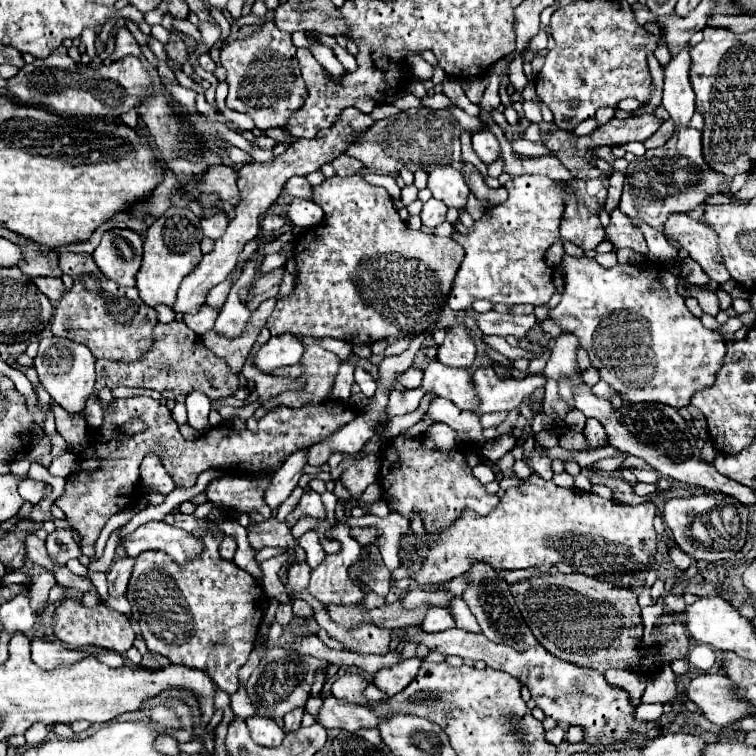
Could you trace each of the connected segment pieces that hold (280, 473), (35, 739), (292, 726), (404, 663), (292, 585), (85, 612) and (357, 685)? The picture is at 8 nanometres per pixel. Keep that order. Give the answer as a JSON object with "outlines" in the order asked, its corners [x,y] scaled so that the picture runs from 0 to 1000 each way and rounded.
{"outlines":[[[[401,593],[398,598],[388,598],[388,603],[377,606],[374,616],[361,627],[358,643],[351,648],[351,664],[358,672],[369,669],[388,651],[403,616],[406,616],[406,593]]],[[[44,958],[44,960],[33,968],[33,979],[36,979],[36,984],[49,987],[49,984],[54,984],[54,981],[62,976],[62,971],[65,971],[65,966],[62,966],[60,958]]],[[[390,937],[388,942],[377,944],[374,955],[377,955],[377,968],[388,968],[388,966],[396,966],[398,963],[398,950],[401,950],[403,939],[401,937]]],[[[541,870],[541,873],[530,873],[528,878],[517,881],[517,884],[507,884],[496,892],[496,907],[509,915],[512,921],[522,921],[525,915],[530,915],[536,907],[541,907],[552,889],[557,884],[557,873],[554,870]]],[[[390,746],[390,749],[385,749],[385,754],[380,759],[377,778],[382,783],[398,783],[398,780],[403,780],[406,772],[409,772],[409,759],[411,759],[411,754],[409,754],[406,746]]],[[[89,788],[89,791],[75,802],[75,807],[73,807],[73,820],[70,820],[70,836],[73,836],[73,841],[75,841],[81,849],[86,849],[86,852],[91,852],[91,854],[99,854],[99,857],[104,857],[104,854],[128,854],[128,857],[149,860],[149,862],[155,862],[155,865],[160,865],[160,868],[163,868],[163,865],[176,854],[176,849],[179,849],[179,839],[176,839],[173,823],[171,823],[163,812],[142,804],[139,799],[128,799],[126,804],[118,807],[118,804],[107,802],[107,796],[99,794],[99,791],[94,791],[94,788]]],[[[451,892],[438,907],[438,918],[443,923],[454,923],[454,926],[483,931],[485,929],[480,923],[480,910],[483,907],[485,907],[485,899],[480,894],[475,894],[475,892]]]]}

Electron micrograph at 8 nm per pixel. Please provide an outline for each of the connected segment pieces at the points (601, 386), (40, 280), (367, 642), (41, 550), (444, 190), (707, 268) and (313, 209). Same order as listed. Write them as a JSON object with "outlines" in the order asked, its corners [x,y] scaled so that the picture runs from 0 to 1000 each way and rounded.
{"outlines":[[[[792,503],[787,511],[782,511],[784,521],[790,521],[790,526],[800,526],[800,529],[808,529],[808,526],[821,526],[819,519],[811,519],[811,513],[806,513],[806,508],[800,508],[798,503]]],[[[49,365],[49,368],[44,368],[44,373],[46,373],[46,378],[65,394],[65,397],[78,397],[81,394],[81,389],[86,386],[86,378],[83,378],[83,373],[81,373],[81,368],[60,368],[60,365]]],[[[409,794],[417,807],[417,820],[425,831],[433,833],[438,844],[451,849],[456,857],[470,862],[491,862],[491,865],[512,865],[515,862],[515,836],[499,831],[496,825],[475,825],[472,831],[451,831],[451,825],[440,823],[430,804],[422,802],[419,794]]],[[[36,706],[33,709],[33,722],[36,722],[36,738],[38,741],[44,741],[46,746],[52,746],[57,751],[70,751],[70,743],[62,735],[57,714],[52,714],[46,706]]],[[[578,220],[573,228],[567,228],[567,251],[573,254],[573,262],[604,278],[615,275],[620,259],[612,230],[599,220]]],[[[890,280],[885,283],[877,304],[880,312],[901,323],[901,328],[909,331],[911,339],[930,354],[930,360],[951,378],[967,368],[964,360],[959,360],[954,352],[956,347],[948,336],[948,310],[935,296],[917,291],[903,280]]],[[[390,262],[390,265],[382,270],[380,291],[382,291],[385,299],[411,302],[411,299],[425,296],[425,291],[427,291],[427,278],[425,278],[417,267],[411,267],[411,265]]]]}

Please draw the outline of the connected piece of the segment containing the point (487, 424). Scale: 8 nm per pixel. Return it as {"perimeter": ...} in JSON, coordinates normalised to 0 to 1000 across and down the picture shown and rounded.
{"perimeter":[[[655,545],[640,548],[635,552],[635,560],[639,567],[648,566],[651,563],[661,562],[669,553],[672,545]]]}

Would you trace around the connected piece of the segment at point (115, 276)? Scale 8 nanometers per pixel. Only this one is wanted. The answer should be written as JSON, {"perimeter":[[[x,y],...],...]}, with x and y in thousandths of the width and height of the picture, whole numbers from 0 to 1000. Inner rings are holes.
{"perimeter":[[[171,302],[142,304],[123,333],[134,360],[163,378],[179,378],[179,362],[187,352],[187,312]]]}

